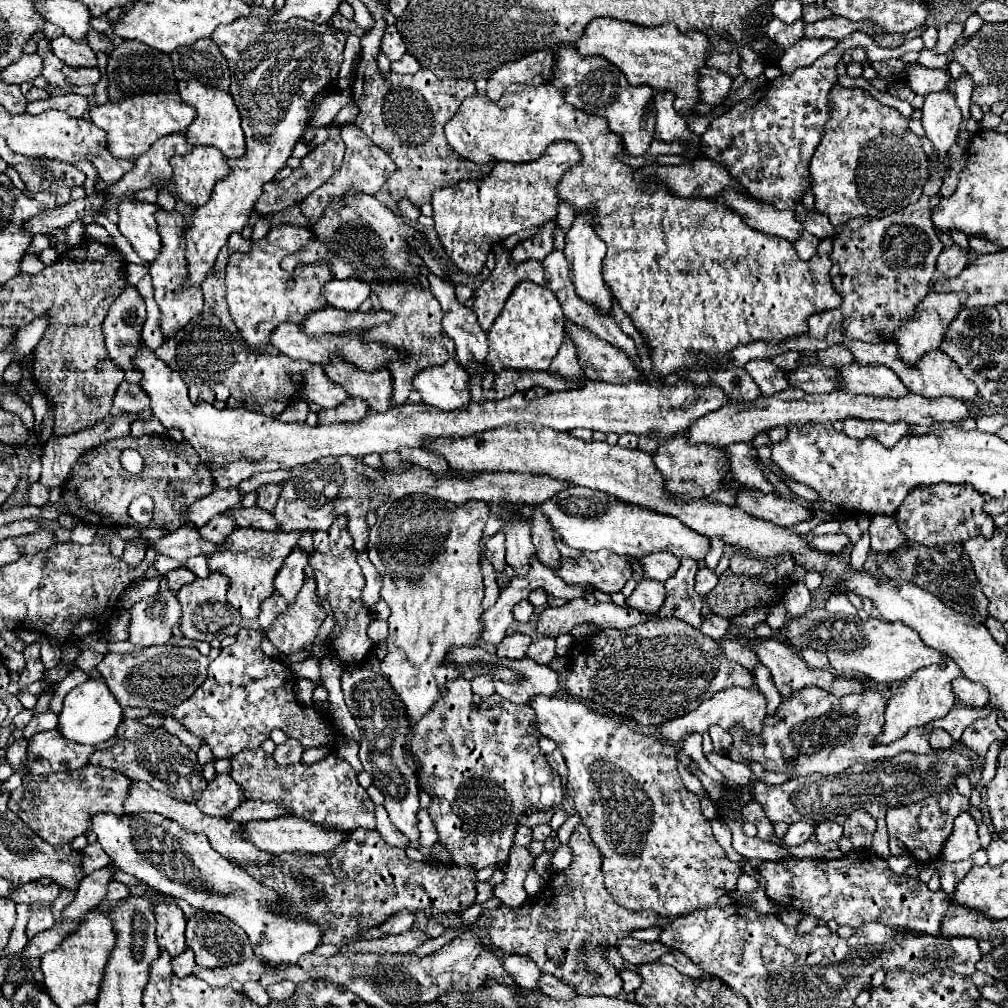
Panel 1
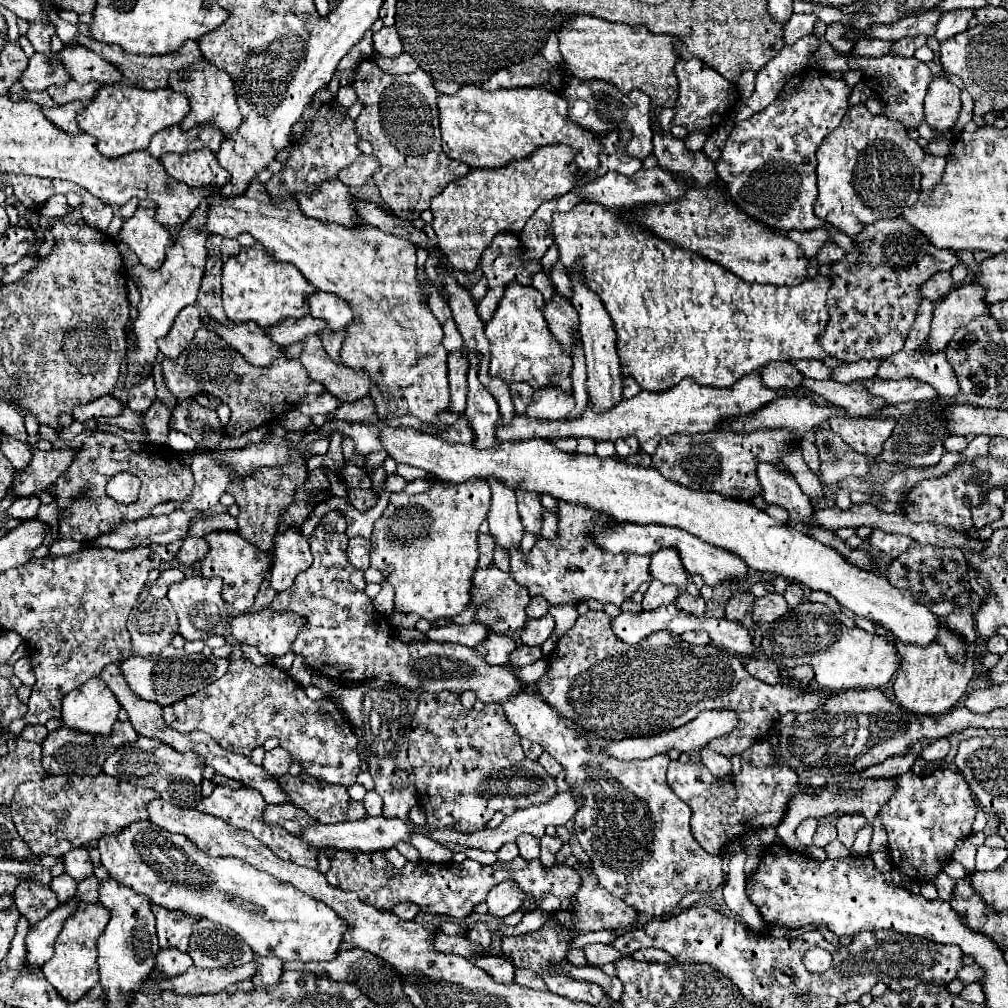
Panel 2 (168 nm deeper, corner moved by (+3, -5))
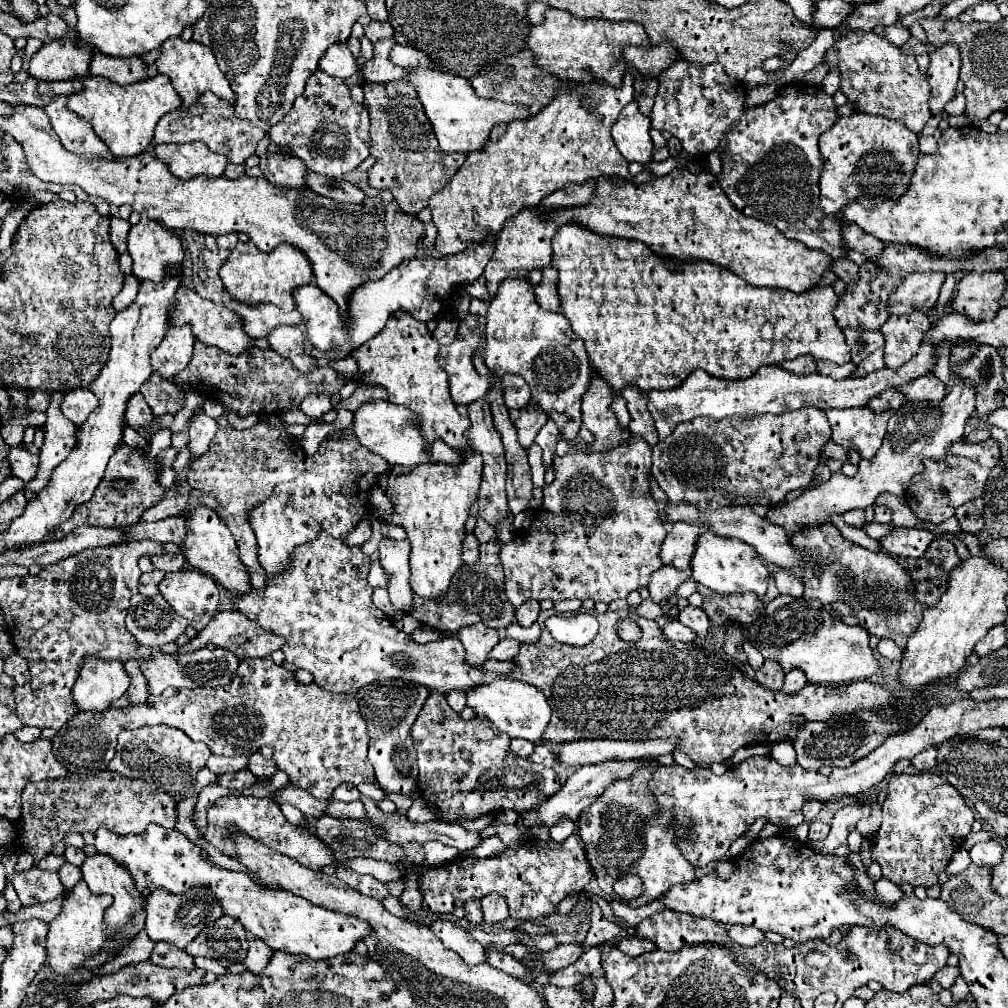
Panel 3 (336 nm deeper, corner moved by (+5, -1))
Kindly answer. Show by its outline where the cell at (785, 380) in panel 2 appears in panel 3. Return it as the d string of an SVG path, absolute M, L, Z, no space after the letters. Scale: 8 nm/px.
M799 356L795 360L787 360L787 362L781 362L779 364L781 368L785 368L787 372L793 372L793 374L811 374L815 372L815 358L811 356Z

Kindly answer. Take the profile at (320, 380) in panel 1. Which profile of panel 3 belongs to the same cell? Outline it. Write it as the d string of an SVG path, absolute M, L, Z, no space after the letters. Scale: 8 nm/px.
M309 394L303 402L301 402L301 410L311 416L311 418L321 418L325 412L333 410L333 404L329 400L327 394Z

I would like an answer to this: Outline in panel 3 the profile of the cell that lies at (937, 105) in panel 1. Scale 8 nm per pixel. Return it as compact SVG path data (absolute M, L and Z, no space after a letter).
M941 46L931 54L929 70L927 70L927 82L931 86L931 98L929 98L929 110L933 116L939 116L945 112L945 104L955 98L955 86L959 80L959 68L961 58L957 46Z

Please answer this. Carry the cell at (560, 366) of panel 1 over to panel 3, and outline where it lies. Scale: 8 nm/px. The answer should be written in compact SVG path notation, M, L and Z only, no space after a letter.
M535 402L527 404L525 408L517 408L517 410L509 410L509 416L511 416L511 422L515 424L517 428L517 434L519 434L519 444L527 450L537 432L541 430L541 426L549 420L549 414Z

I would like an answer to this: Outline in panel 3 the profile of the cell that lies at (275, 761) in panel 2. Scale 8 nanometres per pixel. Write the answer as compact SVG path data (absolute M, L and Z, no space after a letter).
M255 752L249 758L249 770L255 776L269 776L271 778L277 772L277 766L275 766L273 758L265 758L261 752Z

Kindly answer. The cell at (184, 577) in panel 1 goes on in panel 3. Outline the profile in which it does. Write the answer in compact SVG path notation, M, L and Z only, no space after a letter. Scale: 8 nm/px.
M155 570L155 572L151 572L151 574L141 574L139 592L145 594L145 596L155 596L155 594L159 594L157 586L159 586L159 582L161 582L163 578L165 578L165 572L161 572L161 570Z

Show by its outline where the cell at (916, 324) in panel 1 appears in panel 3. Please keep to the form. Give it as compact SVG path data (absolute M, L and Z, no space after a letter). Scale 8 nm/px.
M967 272L959 284L957 294L951 300L951 310L973 320L991 320L999 310L999 298L1005 290L1005 278L1001 272Z

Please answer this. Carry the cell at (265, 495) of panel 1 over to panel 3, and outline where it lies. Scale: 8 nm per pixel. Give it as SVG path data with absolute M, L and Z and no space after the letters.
M259 422L247 430L219 428L209 452L199 456L197 462L191 462L191 468L187 472L187 484L191 488L203 490L221 502L221 510L217 510L217 514L231 530L239 546L239 558L249 568L251 584L255 590L263 590L267 574L263 566L259 566L255 550L255 532L247 522L247 514L251 514L251 510L259 506L259 502L265 502L277 484L297 478L303 472L303 462L305 452L297 438Z

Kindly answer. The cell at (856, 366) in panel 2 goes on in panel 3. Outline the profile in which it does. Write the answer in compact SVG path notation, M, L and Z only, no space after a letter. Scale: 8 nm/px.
M875 350L873 354L869 354L869 356L857 366L857 370L853 372L853 376L865 376L865 374L869 374L869 372L873 372L873 370L883 368L883 366L885 366L885 362L883 362L883 350Z

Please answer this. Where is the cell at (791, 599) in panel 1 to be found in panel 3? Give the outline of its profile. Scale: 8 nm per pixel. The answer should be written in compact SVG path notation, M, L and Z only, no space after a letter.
M775 570L773 578L781 594L789 594L793 598L799 598L803 594L803 584L799 576L795 576L791 570Z

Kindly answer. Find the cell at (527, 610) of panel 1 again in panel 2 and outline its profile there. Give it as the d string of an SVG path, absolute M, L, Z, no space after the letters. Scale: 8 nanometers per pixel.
M495 566L489 568L477 568L471 580L471 606L477 608L477 614L473 618L473 622L479 622L487 628L491 628L497 634L509 634L515 630L521 630L527 622L527 614L525 614L525 606L529 604L529 594L523 586L519 586L515 582L513 576L509 572L501 572Z

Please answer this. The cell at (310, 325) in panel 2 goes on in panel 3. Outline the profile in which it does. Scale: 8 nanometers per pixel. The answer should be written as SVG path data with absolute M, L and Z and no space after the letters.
M231 300L229 308L243 320L243 330L251 336L251 338L267 338L267 334L275 328L275 326L297 326L303 322L303 316L293 310L293 312L283 312L277 306L245 306L241 302Z

